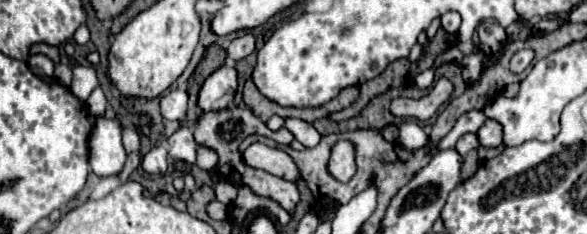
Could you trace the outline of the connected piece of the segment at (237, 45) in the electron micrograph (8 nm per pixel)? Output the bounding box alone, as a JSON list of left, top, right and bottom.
[228,33,254,61]

